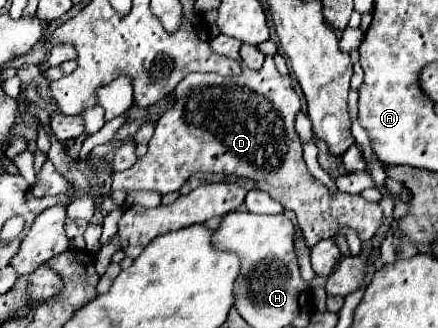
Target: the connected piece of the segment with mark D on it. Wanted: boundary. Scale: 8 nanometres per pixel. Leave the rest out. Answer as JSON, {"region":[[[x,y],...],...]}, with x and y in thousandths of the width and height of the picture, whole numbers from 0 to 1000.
{"region":[[[621,171],[607,177],[594,213],[571,213],[553,201],[548,232],[507,232],[507,238],[425,232],[397,268],[397,299],[402,311],[393,335],[384,335],[356,378],[356,402],[338,439],[338,463],[320,476],[301,512],[256,530],[260,579],[352,579],[361,591],[384,591],[411,579],[411,567],[447,524],[489,524],[489,530],[507,524],[584,549],[584,573],[612,585],[648,634],[671,640],[703,756],[712,756],[740,726],[758,726],[763,713],[772,713],[776,683],[808,695],[826,738],[845,732],[872,689],[877,646],[868,622],[836,616],[822,591],[804,598],[772,585],[758,604],[744,567],[721,555],[721,543],[703,524],[699,494],[689,482],[689,439],[671,396],[671,372],[685,341],[685,299],[667,268],[662,232],[635,226]]]}

